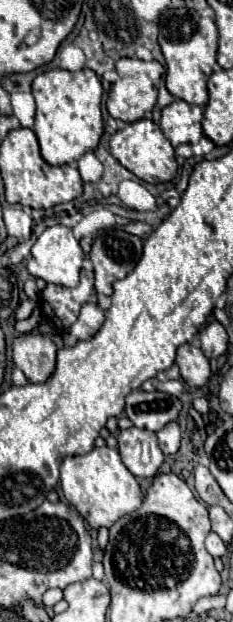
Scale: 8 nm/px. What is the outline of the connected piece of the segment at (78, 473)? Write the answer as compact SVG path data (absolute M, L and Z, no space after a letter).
M93 448L89 454L65 458L61 464L61 488L68 504L73 504L77 512L95 530L101 526L111 528L127 512L133 512L143 502L143 492L137 478L125 468L121 456L115 448Z

